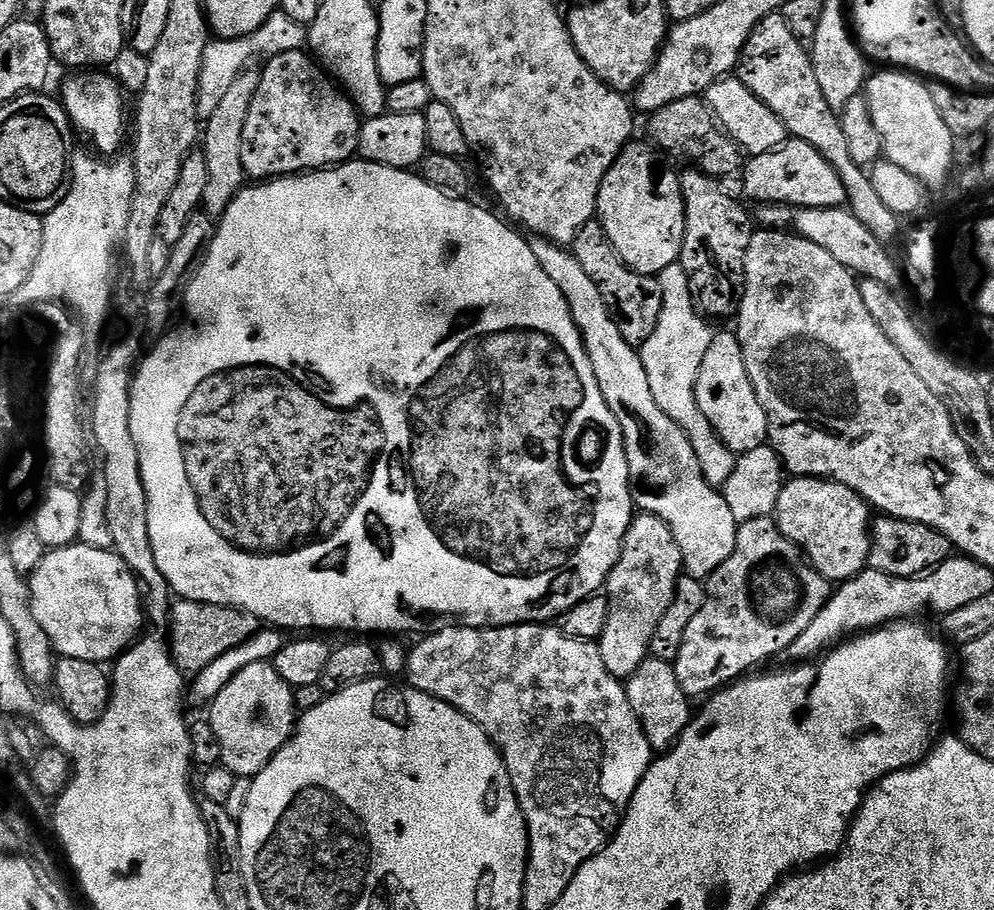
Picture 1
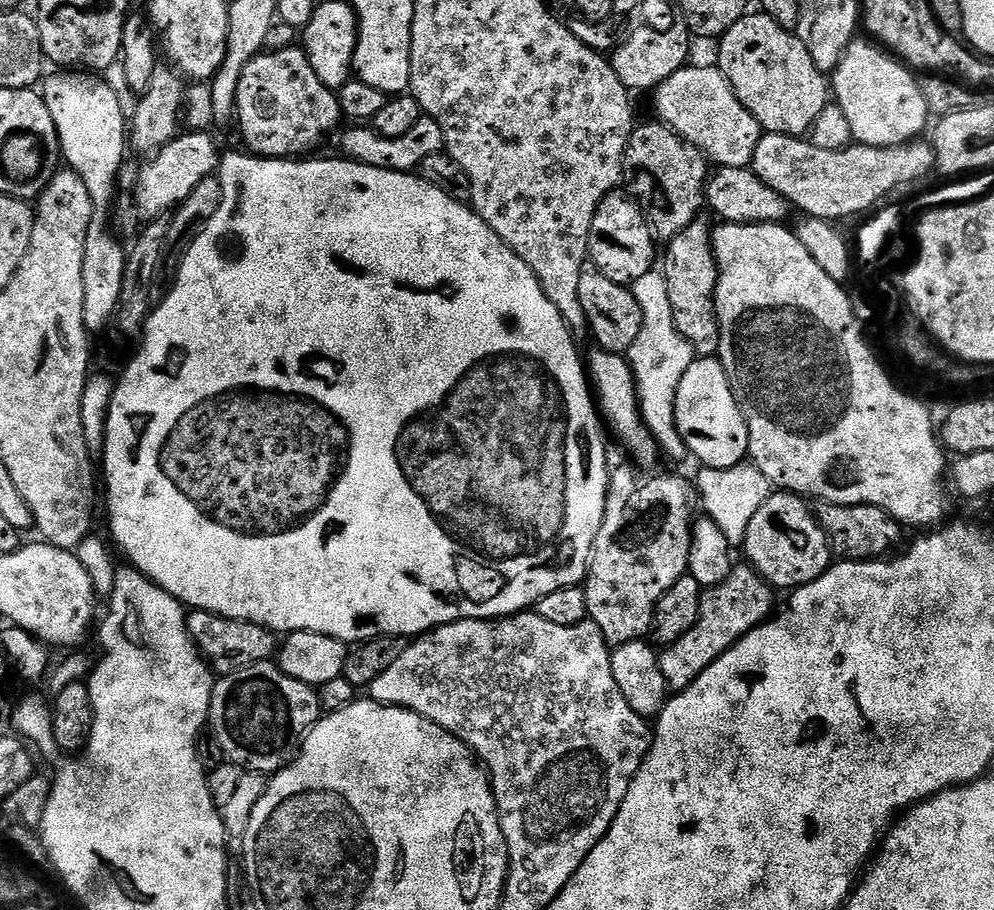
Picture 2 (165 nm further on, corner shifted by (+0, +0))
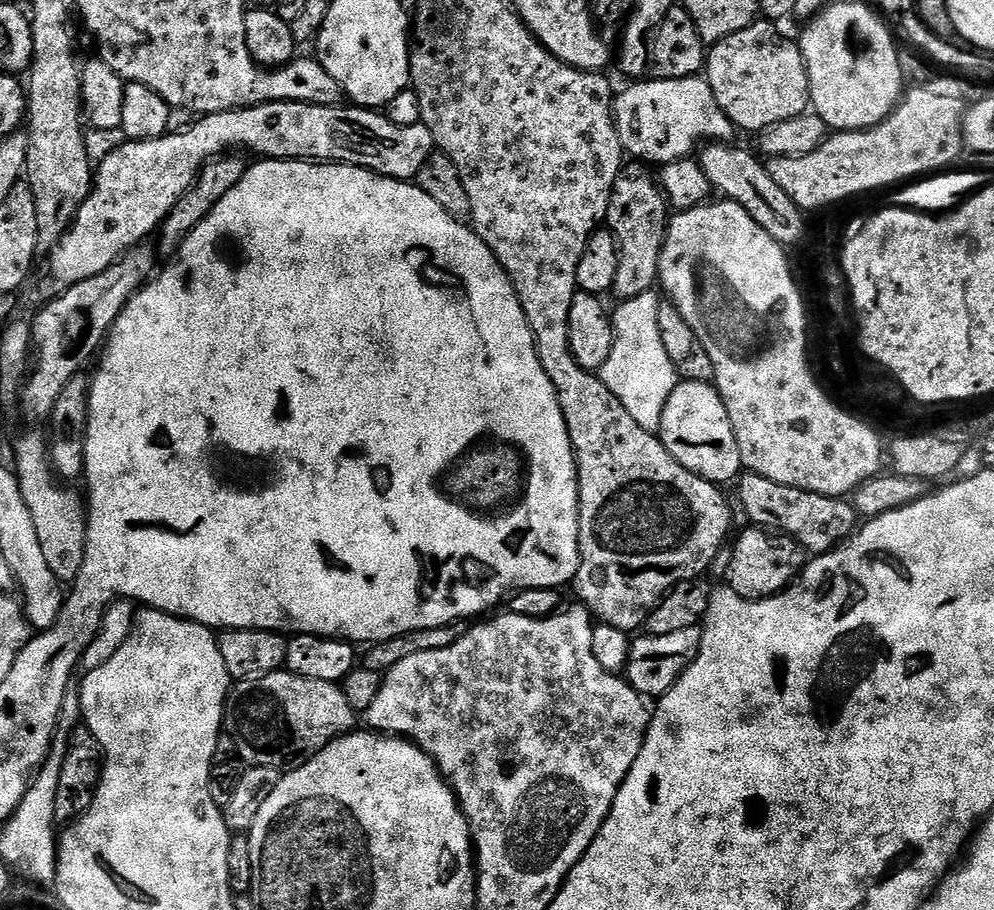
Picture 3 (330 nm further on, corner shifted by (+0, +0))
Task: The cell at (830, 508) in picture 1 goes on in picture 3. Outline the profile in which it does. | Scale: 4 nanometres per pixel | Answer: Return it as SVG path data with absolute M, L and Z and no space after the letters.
M748 526L730 549L733 558L727 570L726 584L743 600L764 600L784 591L800 575L806 563L805 549L791 536L773 534L759 526Z

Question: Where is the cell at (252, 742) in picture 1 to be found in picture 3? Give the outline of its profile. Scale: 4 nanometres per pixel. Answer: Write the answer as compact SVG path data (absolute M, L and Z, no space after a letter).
M281 670L278 672L271 672L265 676L260 676L256 680L242 680L239 681L229 691L228 702L224 705L224 726L223 731L226 733L230 739L236 743L236 748L240 751L240 756L245 760L245 765L254 768L278 768L283 769L285 767L284 763L287 760L296 760L292 762L303 762L313 756L316 753L323 750L324 747L331 742L331 740L337 740L340 736L347 736L353 731L352 728L355 726L357 720L358 724L358 714L354 710L350 710L350 702L346 702L346 694L344 693L343 687L340 684L331 684L330 682L318 682L314 678L302 678L301 676L295 676L293 672L287 670Z

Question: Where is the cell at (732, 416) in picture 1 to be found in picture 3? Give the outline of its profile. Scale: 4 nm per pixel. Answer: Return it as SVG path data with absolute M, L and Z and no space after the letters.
M685 380L677 383L662 410L658 435L669 454L683 468L711 484L731 485L741 475L740 451L734 438L730 414L719 391L709 381Z

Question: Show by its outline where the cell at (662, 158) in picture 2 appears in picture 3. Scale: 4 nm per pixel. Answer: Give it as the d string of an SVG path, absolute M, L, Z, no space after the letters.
M629 163L621 168L610 194L606 228L616 240L616 249L618 250L618 272L614 274L611 295L617 296L617 301L620 302L630 298L638 298L638 294L653 291L660 279L660 251L664 248L664 233L668 231L670 205L664 199L653 173L651 176L647 171L651 172L639 163Z

